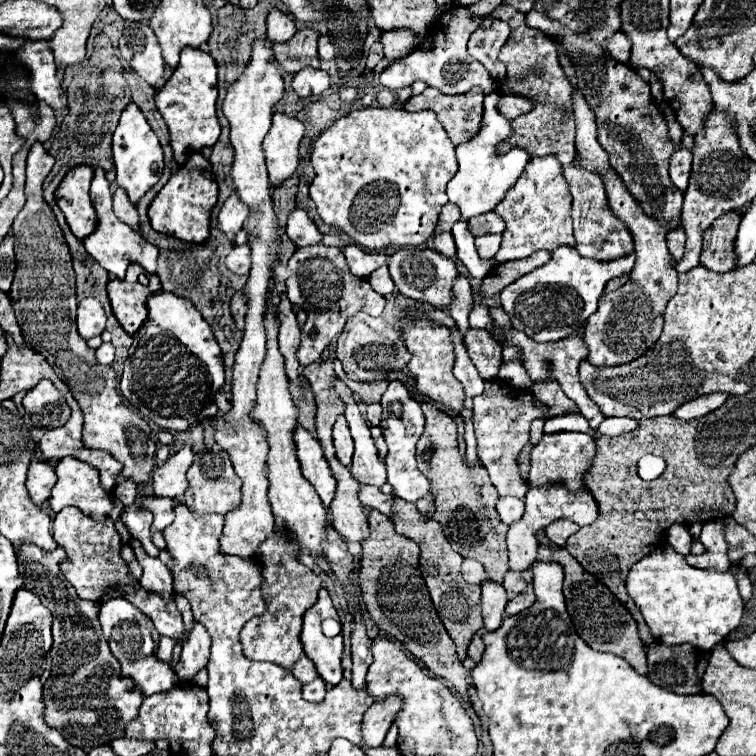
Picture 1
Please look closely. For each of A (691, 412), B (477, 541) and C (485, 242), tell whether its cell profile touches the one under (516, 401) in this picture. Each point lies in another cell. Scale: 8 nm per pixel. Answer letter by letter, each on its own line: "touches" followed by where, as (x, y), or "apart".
A: apart
B: touches (490, 479)
C: apart

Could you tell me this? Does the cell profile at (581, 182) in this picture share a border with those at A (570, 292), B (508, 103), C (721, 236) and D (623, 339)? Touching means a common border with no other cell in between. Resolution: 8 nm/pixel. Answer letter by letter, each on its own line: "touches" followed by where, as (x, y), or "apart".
A: touches (598, 259)
B: apart
C: apart
D: touches (608, 201)

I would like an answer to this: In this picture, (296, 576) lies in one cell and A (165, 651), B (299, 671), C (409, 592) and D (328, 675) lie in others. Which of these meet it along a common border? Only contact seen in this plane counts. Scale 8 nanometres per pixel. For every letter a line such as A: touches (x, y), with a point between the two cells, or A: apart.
A: apart
B: touches (297, 660)
C: apart
D: touches (302, 619)

